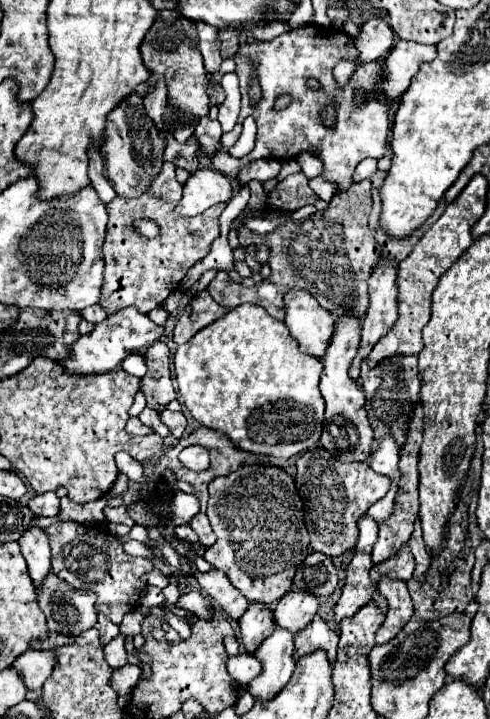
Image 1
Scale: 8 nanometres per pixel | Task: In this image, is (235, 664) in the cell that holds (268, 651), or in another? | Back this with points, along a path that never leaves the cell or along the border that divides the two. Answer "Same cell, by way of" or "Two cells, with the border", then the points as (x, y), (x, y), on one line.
Two cells, with the border (247, 688), (249, 684), (254, 679), (256, 679), (256, 677), (259, 677), (262, 674), (261, 661), (258, 661), (258, 658), (254, 657), (254, 654)

